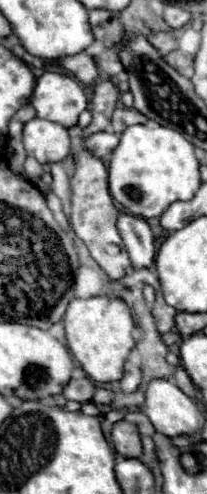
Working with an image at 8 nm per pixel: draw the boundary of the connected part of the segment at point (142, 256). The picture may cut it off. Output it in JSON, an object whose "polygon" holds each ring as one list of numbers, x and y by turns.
{"polygon":[[122,213,120,221,118,221,118,231,128,249,134,269,152,267,156,247,154,247,152,229,146,223,146,219,130,215,130,213]]}

